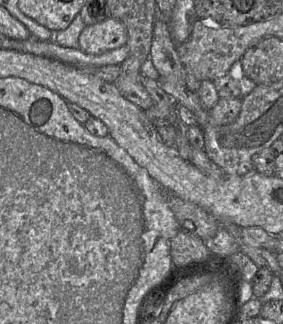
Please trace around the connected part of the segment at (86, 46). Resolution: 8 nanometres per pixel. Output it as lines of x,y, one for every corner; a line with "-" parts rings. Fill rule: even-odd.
112,17
85,27
78,39
79,49
91,55
100,55
123,47
127,41
126,27
120,20

